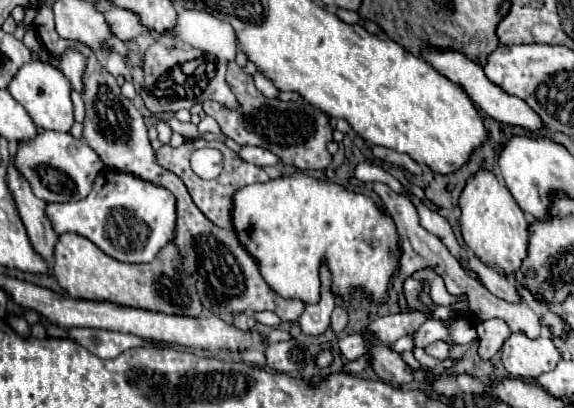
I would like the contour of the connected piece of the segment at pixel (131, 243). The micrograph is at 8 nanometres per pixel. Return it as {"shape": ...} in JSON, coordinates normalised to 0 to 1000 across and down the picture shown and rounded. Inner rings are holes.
{"shape":[[[199,414],[171,424],[150,488],[84,498],[80,522],[101,576],[136,571],[167,596],[185,625],[220,645],[261,645],[303,586],[307,561],[307,488],[293,463]]]}

